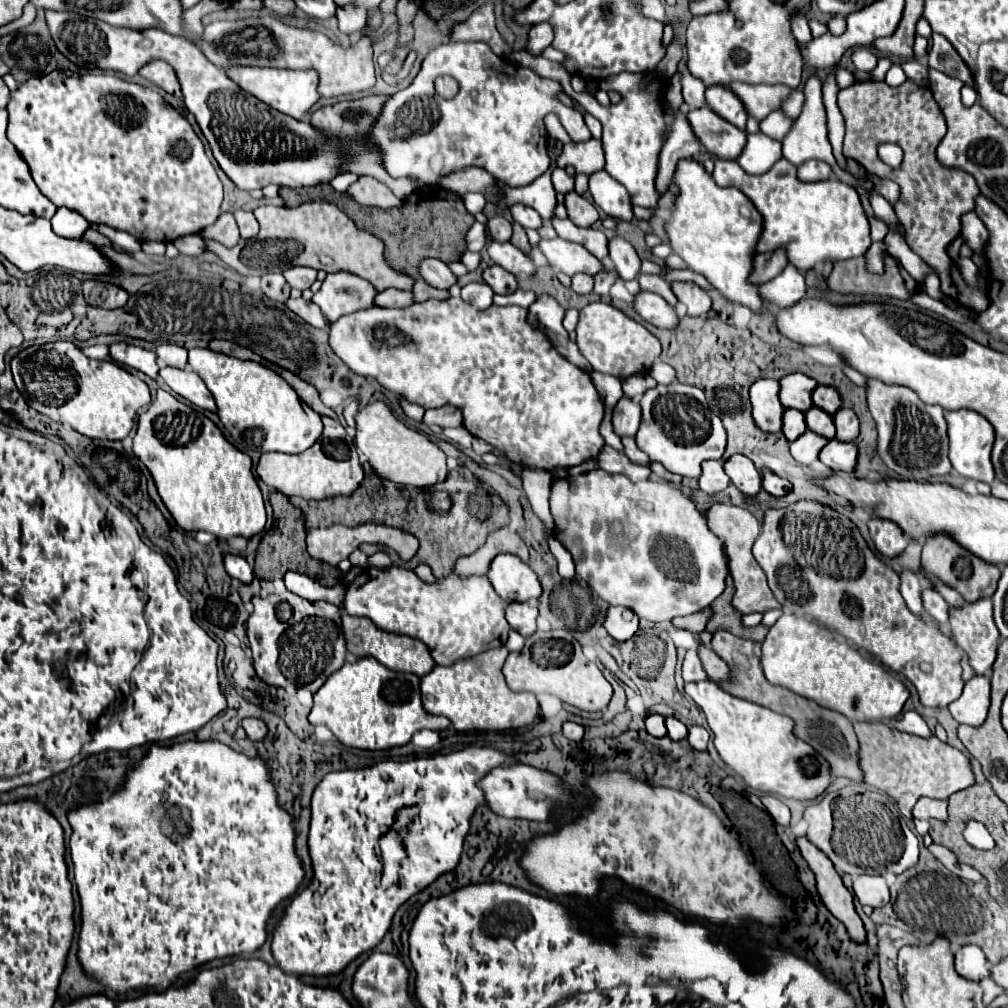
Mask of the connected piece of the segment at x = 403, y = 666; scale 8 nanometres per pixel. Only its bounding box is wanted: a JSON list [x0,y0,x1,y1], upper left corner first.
[341,611,435,677]

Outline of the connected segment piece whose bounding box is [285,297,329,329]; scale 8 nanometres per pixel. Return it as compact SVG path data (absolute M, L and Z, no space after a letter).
M299 297L299 299L289 299L285 305L293 313L297 313L303 321L307 321L309 325L313 325L313 327L319 327L319 329L327 329L329 327L329 321L325 319L325 315L321 313L321 309L313 301L305 301L303 297Z

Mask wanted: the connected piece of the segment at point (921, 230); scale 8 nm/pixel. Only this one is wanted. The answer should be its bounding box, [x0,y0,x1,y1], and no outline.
[839,79,989,313]

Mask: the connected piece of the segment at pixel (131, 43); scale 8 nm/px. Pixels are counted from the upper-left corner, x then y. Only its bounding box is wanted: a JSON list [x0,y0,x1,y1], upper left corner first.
[45,11,341,189]

